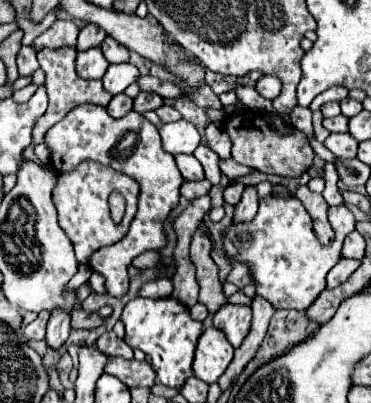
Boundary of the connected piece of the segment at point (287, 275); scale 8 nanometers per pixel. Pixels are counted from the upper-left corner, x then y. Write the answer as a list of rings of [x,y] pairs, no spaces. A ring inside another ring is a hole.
[[[263,197],[253,221],[231,225],[225,233],[227,253],[249,265],[257,283],[257,293],[265,297],[275,309],[307,309],[325,289],[325,275],[341,259],[343,239],[355,229],[355,217],[345,207],[329,207],[329,223],[335,231],[335,241],[323,247],[313,229],[311,215],[297,197]]]

